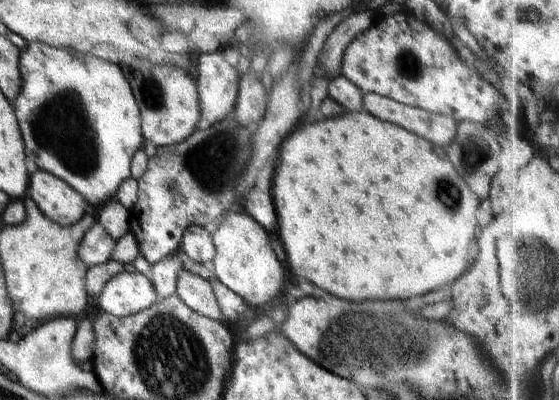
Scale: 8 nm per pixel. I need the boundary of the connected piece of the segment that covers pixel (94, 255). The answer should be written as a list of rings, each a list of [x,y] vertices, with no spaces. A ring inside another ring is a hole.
[[[95,222],[86,231],[81,245],[78,247],[78,256],[89,268],[104,264],[111,259],[116,243],[117,240],[112,238],[99,222]]]

